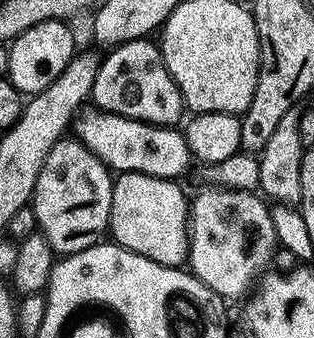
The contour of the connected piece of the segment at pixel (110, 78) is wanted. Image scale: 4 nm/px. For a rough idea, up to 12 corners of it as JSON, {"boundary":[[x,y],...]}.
{"boundary":[[121,43],[99,62],[95,108],[168,127],[182,94],[159,44]]}

